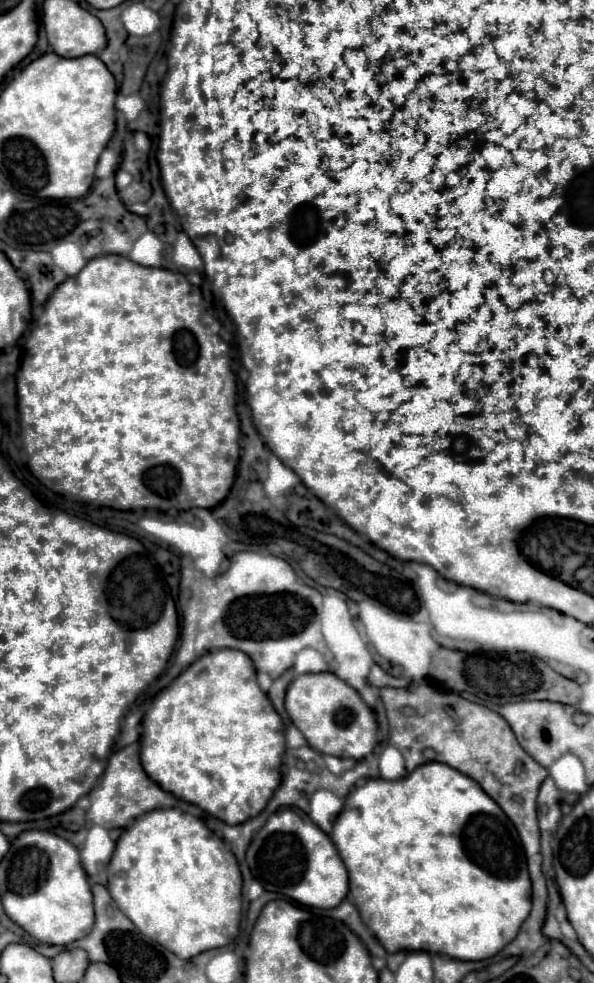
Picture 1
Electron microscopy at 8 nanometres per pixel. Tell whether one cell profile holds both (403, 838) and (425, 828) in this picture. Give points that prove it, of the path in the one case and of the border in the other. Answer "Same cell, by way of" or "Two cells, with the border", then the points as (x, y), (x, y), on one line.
Same cell, by way of (419, 831)

